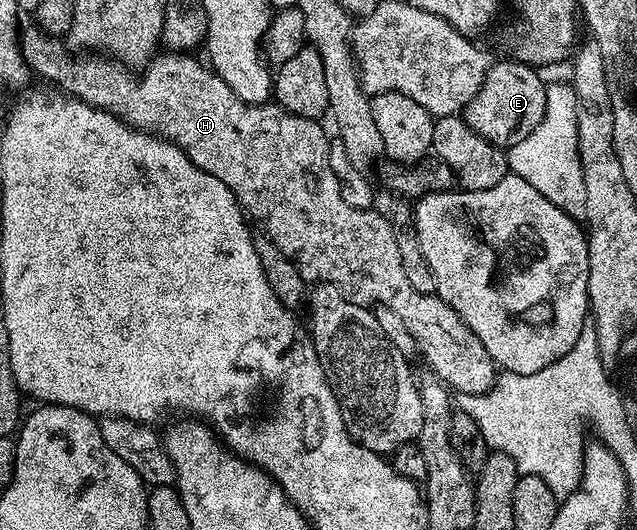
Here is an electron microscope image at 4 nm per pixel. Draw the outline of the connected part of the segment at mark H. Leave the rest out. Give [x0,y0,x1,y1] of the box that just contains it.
[20,27,498,394]

